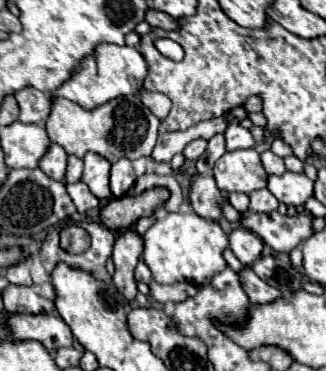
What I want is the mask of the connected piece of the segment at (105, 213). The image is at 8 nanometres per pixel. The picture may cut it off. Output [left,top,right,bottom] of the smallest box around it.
[100,187,170,231]

